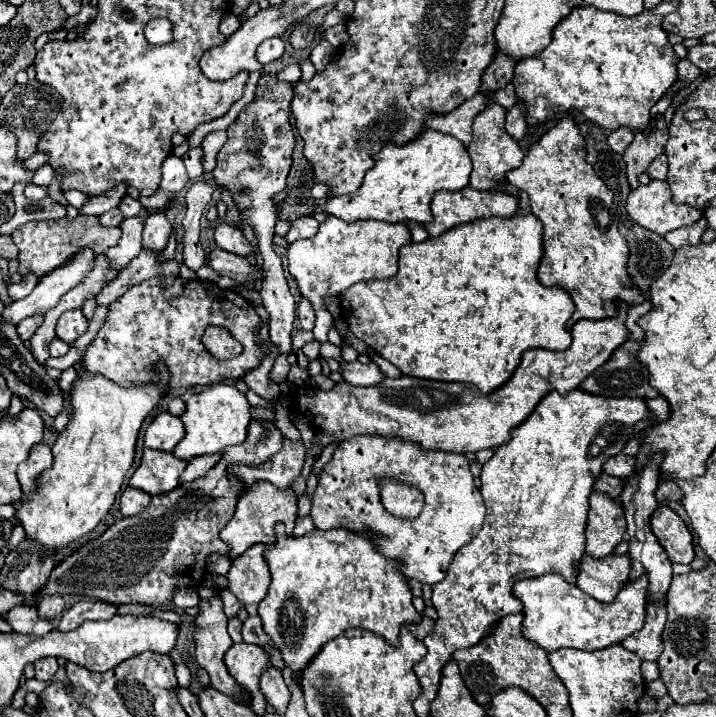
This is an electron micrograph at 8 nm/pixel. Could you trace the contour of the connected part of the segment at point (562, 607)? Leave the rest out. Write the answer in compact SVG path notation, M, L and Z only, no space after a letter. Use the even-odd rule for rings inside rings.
M556 574L520 580L514 584L512 590L514 596L524 604L524 636L528 636L530 642L542 646L546 652L566 646L582 650L602 650L638 632L644 626L646 618L648 576L628 581L616 594L612 604L594 600L592 596L584 594L576 584L568 584L562 576Z

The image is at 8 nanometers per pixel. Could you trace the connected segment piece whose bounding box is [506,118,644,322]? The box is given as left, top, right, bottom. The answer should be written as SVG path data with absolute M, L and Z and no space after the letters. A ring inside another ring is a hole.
M572 118L558 120L554 128L536 140L528 148L524 162L506 174L506 182L516 184L530 196L530 210L544 226L544 256L540 260L538 280L544 286L560 284L570 292L576 304L572 322L614 316L614 300L624 300L628 306L644 300L638 288L626 288L630 284L626 272L628 246L610 212L612 190L586 162L586 144ZM606 212L610 216L602 218Z

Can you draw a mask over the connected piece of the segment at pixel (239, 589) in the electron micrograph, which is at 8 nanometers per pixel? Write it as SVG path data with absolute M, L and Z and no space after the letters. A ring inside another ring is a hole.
M254 544L244 554L232 560L232 568L226 574L230 592L244 604L258 604L268 592L268 562L264 562L264 550L272 544Z

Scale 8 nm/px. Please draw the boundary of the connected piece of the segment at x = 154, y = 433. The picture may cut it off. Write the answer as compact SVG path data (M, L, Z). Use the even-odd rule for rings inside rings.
M160 412L154 422L146 428L144 444L156 450L174 450L174 446L184 438L184 424L178 416L170 412Z

